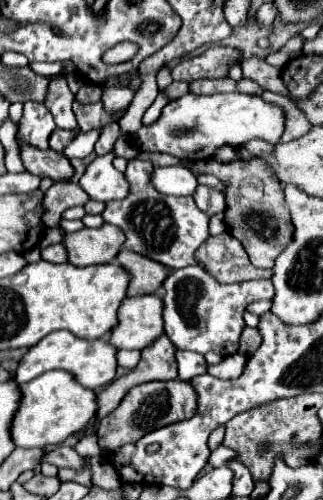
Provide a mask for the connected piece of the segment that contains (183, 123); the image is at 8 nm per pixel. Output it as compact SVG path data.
M186 94L172 100L162 108L160 118L154 126L142 126L132 138L140 150L166 152L180 160L206 160L214 152L230 144L234 148L242 146L250 138L262 138L276 144L284 132L284 112L264 102L260 96L250 94Z

